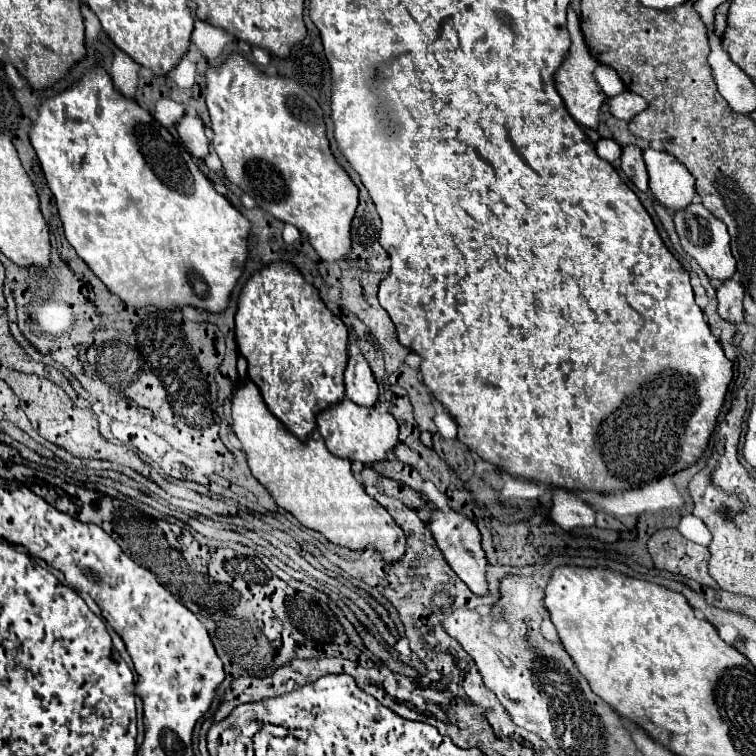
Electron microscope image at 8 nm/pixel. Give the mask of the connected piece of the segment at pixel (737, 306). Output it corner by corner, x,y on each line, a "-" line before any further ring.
728,278
728,282
722,282
718,286
718,314
728,322
742,322
744,320
742,298
744,298
742,286

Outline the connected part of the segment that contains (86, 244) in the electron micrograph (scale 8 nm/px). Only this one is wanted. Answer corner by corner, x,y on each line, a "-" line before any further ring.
102,66
90,68
74,86
66,88
64,92
52,96
48,102
40,104
38,118
30,128
30,142
38,154
38,160
42,164
46,182
56,198
58,206
58,216
64,224
66,240
72,244
76,254
90,266
90,270
106,284
106,288
120,296
126,304
142,308
142,306
158,306
158,308
178,308
178,306
194,306
210,312
222,312
228,306
228,298
232,288
236,286
240,274
242,274
242,264
246,260
248,252
248,232
250,224
248,220
222,196
214,190
210,180
198,170
198,166
192,162
192,156
186,152
186,148
174,140
174,136
164,128
158,126
154,116
148,110
142,110
136,100
122,96
106,70

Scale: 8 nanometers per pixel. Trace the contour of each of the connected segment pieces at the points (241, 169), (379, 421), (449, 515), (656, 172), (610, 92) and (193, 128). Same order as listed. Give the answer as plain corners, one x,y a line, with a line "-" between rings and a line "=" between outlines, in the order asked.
232,52
222,64
206,72
206,104
214,130
212,144
222,160
226,178
252,196
262,210
306,232
322,260
334,262
344,258
350,252
350,224
358,206
358,188
330,152
318,102
296,80
268,76
238,52
=
342,398
342,402
336,402
330,408
322,410
316,416
316,424
320,436
324,438
332,454
340,458
348,458
352,462
360,460
366,466
384,460
386,452
390,452
398,442
398,422
390,414
386,414
384,408
356,406
356,402
348,402
348,398
=
434,508
430,512
430,522
428,522
428,528
438,544
438,548
442,550
446,562
450,564
450,568
468,584
468,588
474,592
474,594
486,594
486,578
484,578
484,568
488,566
486,562
486,554
480,546
480,532
476,528
476,522
468,516
464,516
462,512
458,510
440,510
440,508
=
648,148
644,162
650,176
650,190
656,200
670,208
686,208
694,198
694,176
672,154
=
604,64
596,66
594,80
604,88
606,96
618,96
620,92
624,92
624,84
622,84
620,76
610,66
604,66
=
184,114
178,122
178,134
196,158
204,158
208,154
208,138
204,134
204,122
200,116

